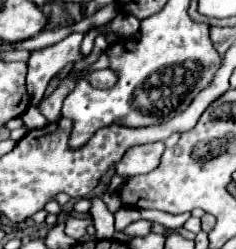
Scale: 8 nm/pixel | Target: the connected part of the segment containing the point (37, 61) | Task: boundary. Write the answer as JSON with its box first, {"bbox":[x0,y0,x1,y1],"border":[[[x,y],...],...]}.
{"bbox":[27,33,83,108],"border":[[[72,33],[57,44],[31,52],[27,62],[27,92],[31,96],[31,106],[39,108],[49,81],[61,68],[81,60],[80,45],[83,37],[83,33]]]}

